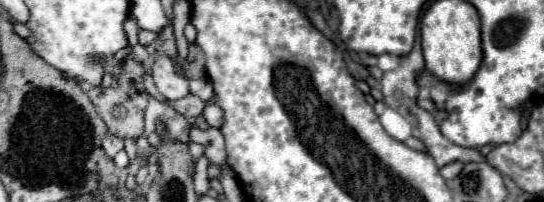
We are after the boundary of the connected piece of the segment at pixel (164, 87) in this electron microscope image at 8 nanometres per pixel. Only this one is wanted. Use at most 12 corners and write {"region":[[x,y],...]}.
{"region":[[165,55],[151,59],[153,81],[163,97],[189,95],[189,81]]}

